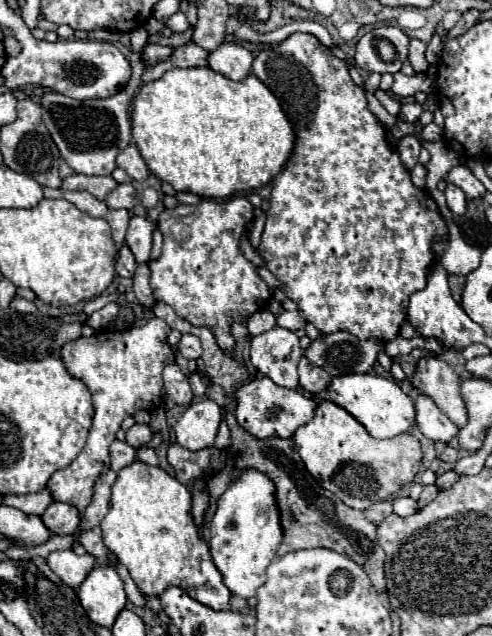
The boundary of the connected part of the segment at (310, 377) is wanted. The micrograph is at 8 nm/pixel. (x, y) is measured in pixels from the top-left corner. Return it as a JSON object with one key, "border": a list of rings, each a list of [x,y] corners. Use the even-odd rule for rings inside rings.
{"border":[[[306,357],[300,359],[298,373],[300,373],[300,385],[302,385],[302,389],[306,393],[316,393],[316,367],[308,365]]]}

